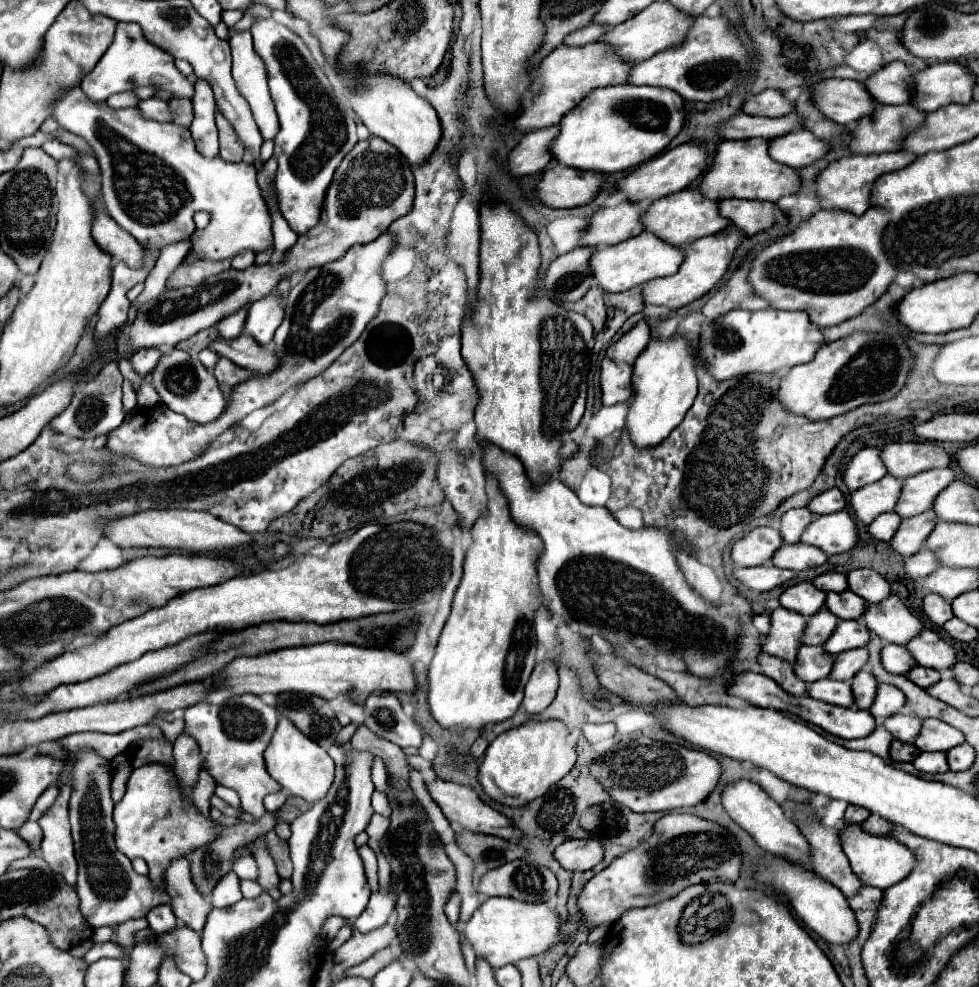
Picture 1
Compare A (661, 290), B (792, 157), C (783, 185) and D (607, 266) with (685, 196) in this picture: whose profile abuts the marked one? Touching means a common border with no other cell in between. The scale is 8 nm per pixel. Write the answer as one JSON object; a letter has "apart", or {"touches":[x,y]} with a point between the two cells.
{"A":{"touches":[704,236]},"B":"apart","C":{"touches":[706,197]},"D":{"touches":[661,239]}}

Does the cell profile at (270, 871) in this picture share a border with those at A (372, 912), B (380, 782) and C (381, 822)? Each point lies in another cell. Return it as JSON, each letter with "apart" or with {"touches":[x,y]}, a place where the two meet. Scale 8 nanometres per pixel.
{"A":"apart","B":"apart","C":"apart"}

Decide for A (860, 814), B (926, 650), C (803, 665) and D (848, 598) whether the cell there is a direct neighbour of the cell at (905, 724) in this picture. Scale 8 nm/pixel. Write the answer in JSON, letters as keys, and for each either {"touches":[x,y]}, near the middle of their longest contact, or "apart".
{"A":"apart","B":"apart","C":"apart","D":"apart"}

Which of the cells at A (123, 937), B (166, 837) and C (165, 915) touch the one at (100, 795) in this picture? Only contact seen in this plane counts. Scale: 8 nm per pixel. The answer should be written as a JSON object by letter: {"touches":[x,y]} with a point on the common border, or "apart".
{"A":{"touches":[129,919]},"B":{"touches":[114,838]},"C":{"touches":[158,905]}}

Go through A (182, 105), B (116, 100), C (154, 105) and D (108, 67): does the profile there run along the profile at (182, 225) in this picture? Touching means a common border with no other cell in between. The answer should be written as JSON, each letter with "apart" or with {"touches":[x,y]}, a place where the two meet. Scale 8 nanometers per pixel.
{"A":{"touches":[180,124]},"B":{"touches":[119,107]},"C":{"touches":[152,118]},"D":{"touches":[89,97]}}

